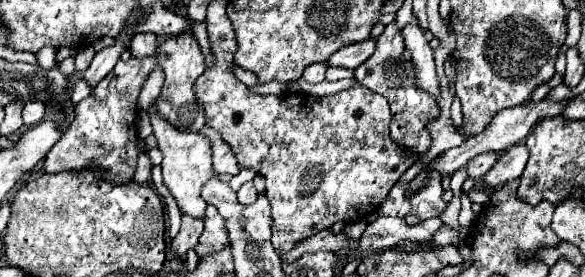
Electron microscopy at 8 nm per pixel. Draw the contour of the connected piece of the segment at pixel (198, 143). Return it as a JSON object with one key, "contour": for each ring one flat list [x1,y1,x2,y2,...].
{"contour":[[153,107,149,109,149,117,151,117,153,135,157,137,157,143,159,143,157,147,163,153,163,163,161,163,163,183,167,185,167,189,171,191,171,195,175,197,179,209,185,215,203,217,207,203,201,199,201,187,203,187,203,183,207,183,207,179,211,177,211,173,215,173,213,165,211,165,211,141,205,135,201,135,201,133,177,131]]}

